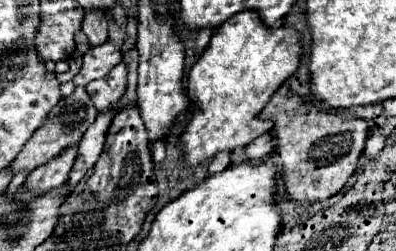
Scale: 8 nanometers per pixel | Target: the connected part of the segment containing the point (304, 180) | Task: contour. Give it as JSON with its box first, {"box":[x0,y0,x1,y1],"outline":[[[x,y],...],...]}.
{"box":[260,93,368,205],"outline":[[[274,93],[260,117],[274,123],[270,135],[276,143],[274,155],[282,163],[284,191],[290,201],[300,205],[324,201],[338,193],[354,173],[364,141],[368,139],[368,127],[362,119],[342,119],[322,113],[318,107],[306,105],[294,93]]]}

